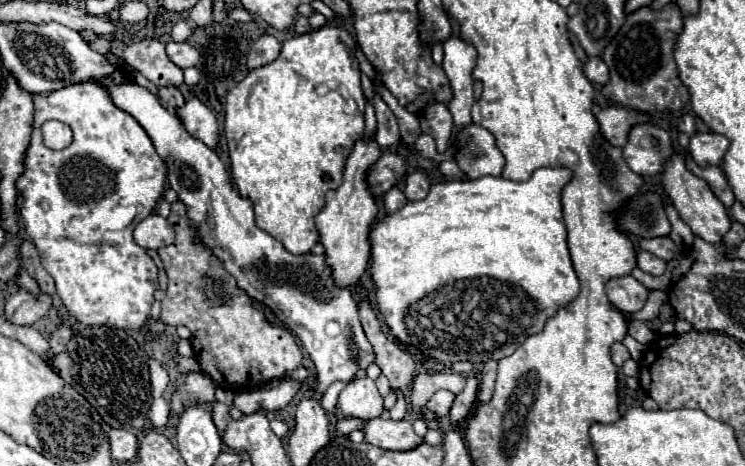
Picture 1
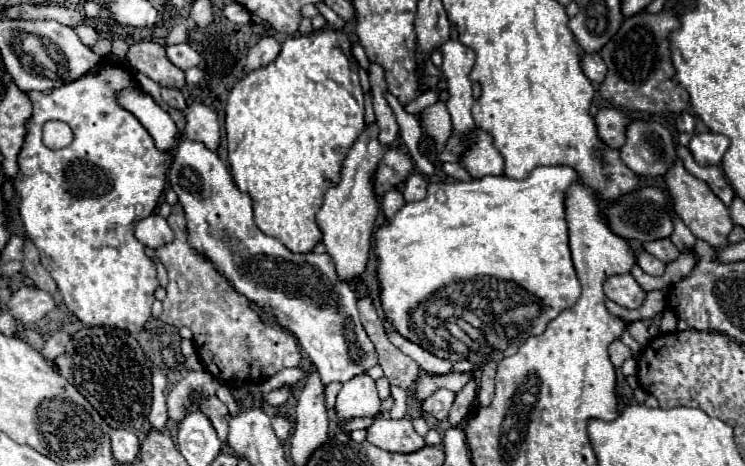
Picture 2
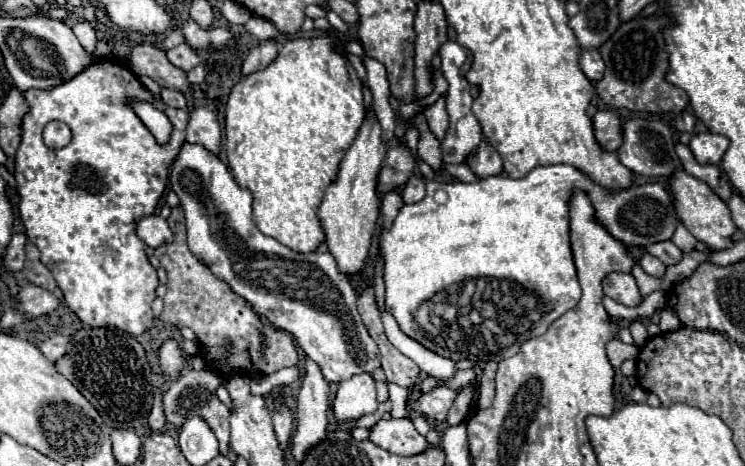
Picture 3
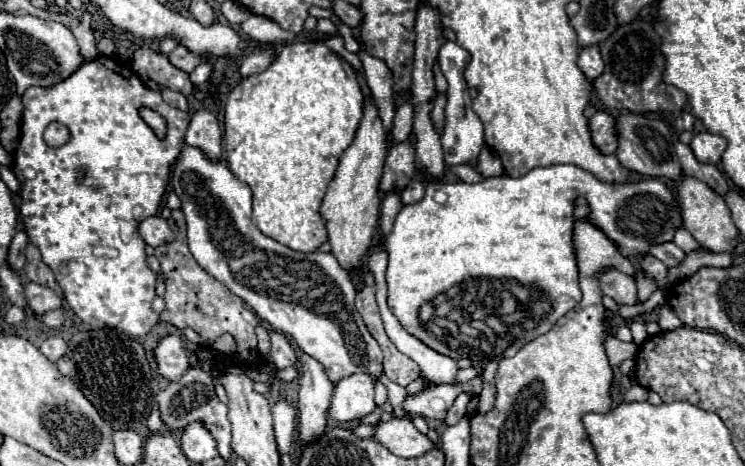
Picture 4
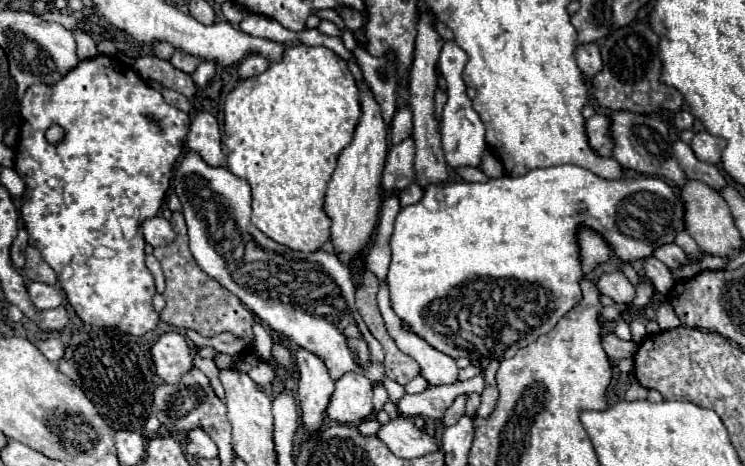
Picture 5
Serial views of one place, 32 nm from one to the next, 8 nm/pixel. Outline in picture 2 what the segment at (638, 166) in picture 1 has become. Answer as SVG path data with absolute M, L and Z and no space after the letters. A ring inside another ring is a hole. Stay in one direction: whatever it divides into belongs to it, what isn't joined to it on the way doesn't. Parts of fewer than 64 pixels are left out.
M634 120L628 124L626 144L620 150L620 156L624 164L638 176L664 176L678 158L672 142L672 134L662 124L652 120Z

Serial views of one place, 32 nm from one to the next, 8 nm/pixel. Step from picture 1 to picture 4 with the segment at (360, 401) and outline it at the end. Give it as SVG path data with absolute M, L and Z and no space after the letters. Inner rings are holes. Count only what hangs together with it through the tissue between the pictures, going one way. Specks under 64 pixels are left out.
M352 374L336 384L330 402L330 416L338 422L360 420L374 412L374 380L368 374Z

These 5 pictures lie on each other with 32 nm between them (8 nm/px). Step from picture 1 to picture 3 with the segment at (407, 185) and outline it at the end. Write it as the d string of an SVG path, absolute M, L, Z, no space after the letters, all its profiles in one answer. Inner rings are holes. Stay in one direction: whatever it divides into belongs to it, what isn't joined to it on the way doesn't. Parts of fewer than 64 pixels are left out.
M414 174L408 184L404 186L402 190L402 198L406 204L412 204L412 202L420 202L422 198L426 196L426 182L420 174Z

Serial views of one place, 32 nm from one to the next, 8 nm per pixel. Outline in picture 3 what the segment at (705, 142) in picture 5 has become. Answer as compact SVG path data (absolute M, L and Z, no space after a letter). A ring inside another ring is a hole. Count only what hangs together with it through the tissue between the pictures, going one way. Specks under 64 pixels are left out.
M712 132L696 134L690 142L690 150L698 164L720 164L724 152L728 150L728 138Z

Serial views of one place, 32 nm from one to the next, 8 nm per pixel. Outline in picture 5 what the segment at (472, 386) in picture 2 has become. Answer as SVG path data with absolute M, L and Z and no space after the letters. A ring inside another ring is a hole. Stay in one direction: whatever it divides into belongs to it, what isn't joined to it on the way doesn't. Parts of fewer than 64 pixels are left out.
M462 394L462 396L458 396L456 400L454 400L454 404L446 410L446 414L444 414L444 418L442 418L442 422L444 422L444 426L452 426L452 424L456 424L462 416L464 416L464 408L466 408L466 394Z

